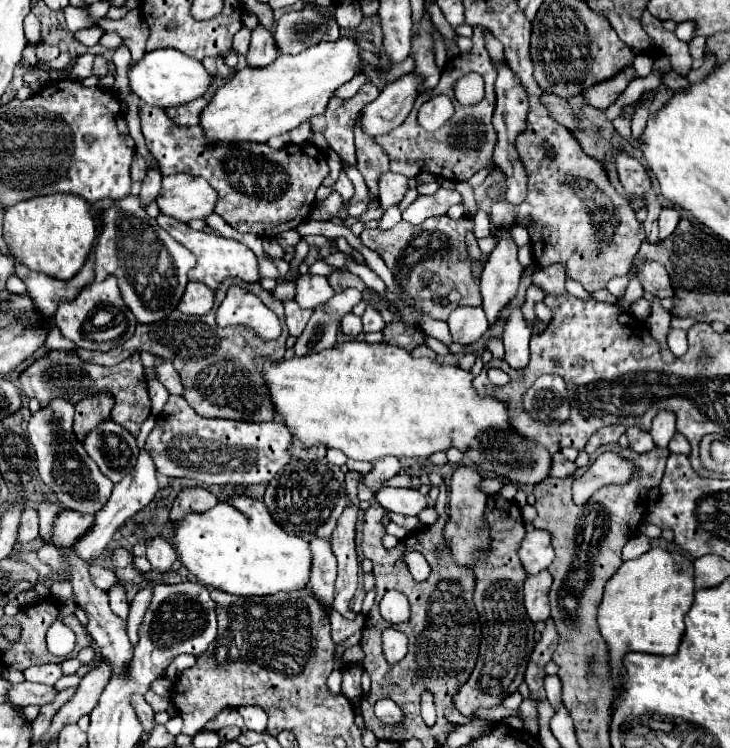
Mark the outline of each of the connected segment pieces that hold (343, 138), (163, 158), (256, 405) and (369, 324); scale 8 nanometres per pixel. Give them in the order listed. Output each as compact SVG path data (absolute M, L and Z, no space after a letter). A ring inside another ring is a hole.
M367 81L361 85L357 95L353 99L331 99L327 111L321 115L311 117L311 131L323 133L325 141L337 155L343 159L343 163L355 165L355 145L351 143L351 129L357 113L369 105L373 99L377 99L379 89L373 81Z
M141 103L139 117L147 149L159 161L161 173L189 173L207 179L219 193L215 213L241 233L275 237L295 229L311 213L315 191L329 173L323 151L311 143L287 145L279 151L273 151L263 143L223 143L205 147L199 125L181 127L173 123L161 107Z
M225 279L215 295L213 309L203 317L189 317L181 311L173 311L167 319L139 325L135 329L135 335L123 343L121 347L115 347L113 351L85 351L75 349L73 353L79 355L79 359L97 363L97 365L117 365L125 361L129 355L139 351L149 351L157 357L173 361L175 369L181 375L183 387L185 387L185 401L201 415L201 417L223 417L223 419L243 419L243 421L271 421L275 417L273 405L269 401L269 393L265 387L265 381L259 373L255 373L253 359L257 355L267 355L271 359L281 359L285 353L285 339L289 331L285 331L285 315L281 301L271 293L265 291L259 281L257 283L241 283L241 279ZM231 285L245 287L247 291L253 291L279 319L283 333L273 341L265 343L265 339L257 339L249 327L219 327L215 321L215 311L221 305L225 297L225 289Z
M367 307L363 313L363 331L381 331L385 327L383 317L379 315L379 311L373 311L373 307Z

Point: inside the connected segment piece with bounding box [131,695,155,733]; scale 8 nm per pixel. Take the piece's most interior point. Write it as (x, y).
(142, 708)

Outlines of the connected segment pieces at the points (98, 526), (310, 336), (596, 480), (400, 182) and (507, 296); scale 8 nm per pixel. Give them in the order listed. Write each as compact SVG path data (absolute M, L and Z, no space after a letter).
M141 449L141 455L139 455L137 465L133 467L133 471L131 471L127 477L123 477L123 479L115 485L115 489L113 489L109 501L105 503L105 507L101 507L101 509L95 513L93 527L91 527L81 539L77 539L77 543L73 543L73 545L69 547L69 551L75 553L79 559L83 559L87 565L91 565L95 559L99 559L99 557L103 555L103 551L107 549L109 541L113 539L113 533L115 533L127 519L131 519L139 509L143 509L145 505L149 505L149 501L155 497L155 493L157 493L157 477L155 477L155 471L157 471L157 469L153 467L151 457L147 455L145 449Z
M343 289L335 293L327 303L321 303L313 309L313 315L295 343L295 355L319 353L329 349L337 341L337 331L343 315L347 315L361 301L361 291Z
M605 451L587 467L581 477L573 481L573 501L583 505L601 487L625 485L633 479L635 471L637 467L631 459L625 459L613 451Z
M385 173L379 179L379 205L387 209L389 205L395 205L403 199L407 193L407 177L397 173Z
M503 235L497 247L491 251L491 257L481 273L481 295L483 295L481 307L491 327L497 323L499 313L515 297L521 273L523 267L517 259L517 247L507 235Z

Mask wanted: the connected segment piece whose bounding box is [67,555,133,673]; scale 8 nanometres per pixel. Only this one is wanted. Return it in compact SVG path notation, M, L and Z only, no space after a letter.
M67 555L73 563L73 575L71 575L71 585L73 585L73 591L75 591L75 597L77 597L77 603L79 607L87 613L87 619L89 619L89 635L97 641L99 649L101 649L101 655L105 659L109 659L109 663L113 665L113 673L121 673L125 669L125 651L133 651L133 645L127 637L127 623L121 621L111 609L109 609L109 597L105 591L97 589L89 577L89 567L85 567L83 561L79 561L75 555Z

